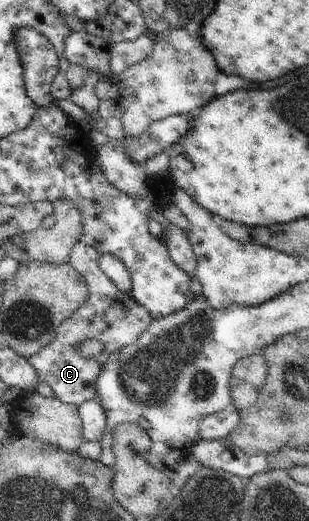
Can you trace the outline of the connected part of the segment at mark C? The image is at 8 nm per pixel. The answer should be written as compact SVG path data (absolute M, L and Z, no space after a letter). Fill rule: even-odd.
M80 240L73 245L69 264L85 277L90 291L88 299L60 324L55 338L45 348L27 359L37 377L55 391L56 398L78 407L85 401L97 399L96 380L108 356L134 343L154 321L150 312L132 297L131 292L121 292L100 269L100 256L101 253ZM90 339L102 342L104 349L96 355L79 354L79 344Z

